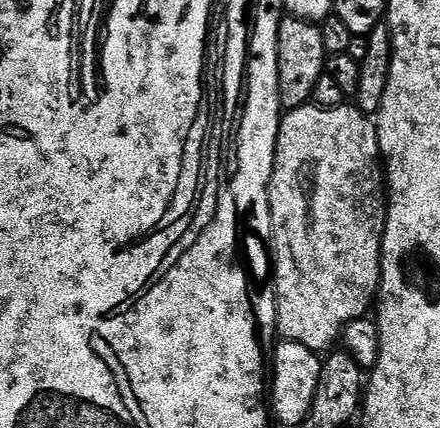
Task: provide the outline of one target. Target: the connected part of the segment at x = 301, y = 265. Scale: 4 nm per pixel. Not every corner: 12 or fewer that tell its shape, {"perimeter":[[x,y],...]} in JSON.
{"perimeter":[[289,110],[270,180],[279,338],[329,350],[382,284],[378,126]]}

